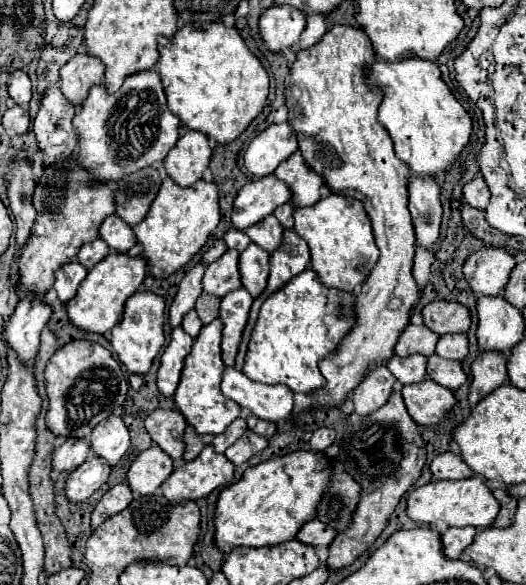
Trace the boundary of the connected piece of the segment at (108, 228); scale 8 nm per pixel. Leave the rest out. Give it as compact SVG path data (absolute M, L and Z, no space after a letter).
M115 214L103 220L103 224L99 226L99 238L107 242L111 252L127 252L135 244L131 226L125 226L125 222L121 222L121 218L117 218Z

